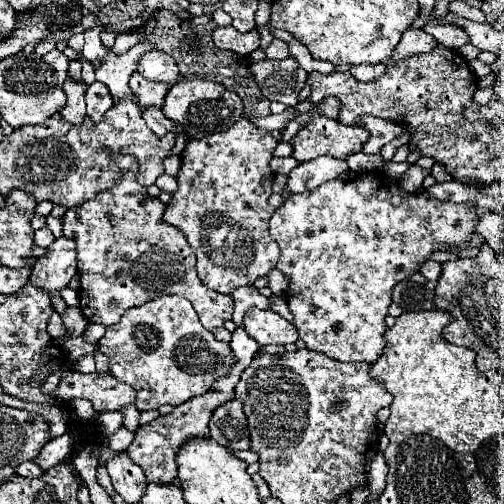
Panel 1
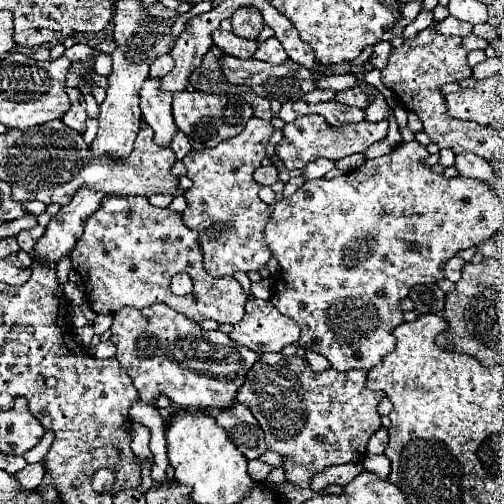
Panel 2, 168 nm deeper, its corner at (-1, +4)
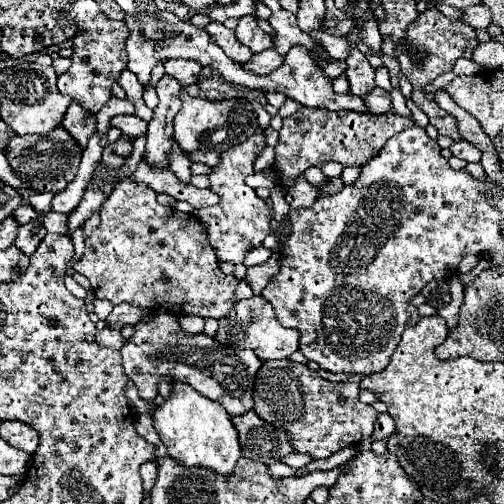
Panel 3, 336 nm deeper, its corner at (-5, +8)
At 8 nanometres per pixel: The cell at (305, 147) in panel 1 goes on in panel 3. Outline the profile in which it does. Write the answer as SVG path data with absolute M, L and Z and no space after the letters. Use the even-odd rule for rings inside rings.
M301 108L295 116L283 118L283 128L279 130L279 144L275 146L273 166L279 172L279 184L289 186L309 166L321 168L329 160L337 160L343 166L361 166L377 156L391 136L409 126L413 126L411 118L403 118L391 112L375 116L349 110L329 112L323 108Z

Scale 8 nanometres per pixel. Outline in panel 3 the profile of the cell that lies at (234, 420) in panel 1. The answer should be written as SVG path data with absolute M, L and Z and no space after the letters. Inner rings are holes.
M253 410L235 416L233 426L239 432L243 456L249 460L271 464L281 460L285 454L293 452L289 436L261 420Z

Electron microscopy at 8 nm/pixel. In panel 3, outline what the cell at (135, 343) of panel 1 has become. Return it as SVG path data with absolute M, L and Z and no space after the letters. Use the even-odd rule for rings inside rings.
M155 312L147 320L133 326L135 334L121 348L123 370L135 382L143 400L159 394L161 380L187 382L203 396L219 402L229 416L239 416L253 408L253 380L261 368L261 360L251 350L219 344L213 336L187 334L179 326L179 318L169 312Z

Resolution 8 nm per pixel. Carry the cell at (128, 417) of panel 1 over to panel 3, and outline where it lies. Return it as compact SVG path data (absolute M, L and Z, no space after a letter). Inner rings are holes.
M149 460L147 464L143 464L141 468L141 478L143 478L143 488L145 488L145 494L149 496L155 480L157 480L157 464L155 460Z

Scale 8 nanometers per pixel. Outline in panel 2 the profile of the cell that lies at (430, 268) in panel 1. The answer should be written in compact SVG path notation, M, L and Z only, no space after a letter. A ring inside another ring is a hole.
M459 256L451 258L451 260L445 264L445 268L443 268L443 270L445 270L445 278L451 280L451 282L457 282L459 276L461 276L461 268L463 268L463 264L465 264L463 258L459 258Z

